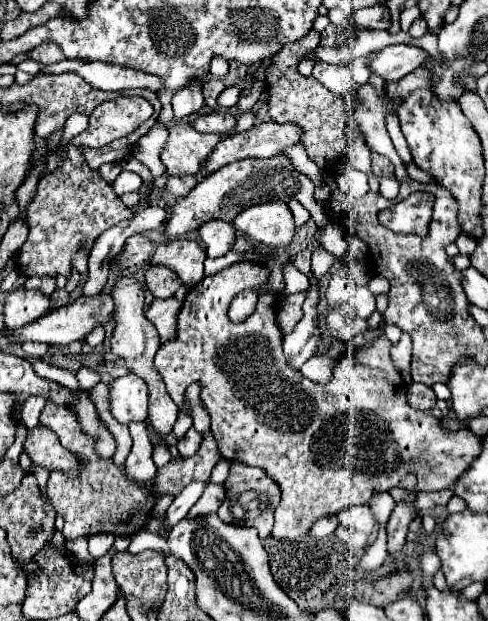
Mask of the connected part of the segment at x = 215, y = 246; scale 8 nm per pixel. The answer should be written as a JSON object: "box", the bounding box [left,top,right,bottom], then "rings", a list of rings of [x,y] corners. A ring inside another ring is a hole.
{"box":[198,221,234,257],"rings":[[[208,221],[208,225],[202,225],[198,229],[200,241],[206,245],[206,251],[210,257],[222,257],[226,255],[234,245],[234,229],[226,221]]]}

